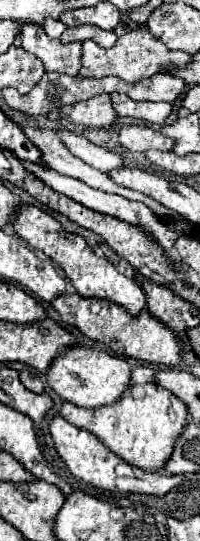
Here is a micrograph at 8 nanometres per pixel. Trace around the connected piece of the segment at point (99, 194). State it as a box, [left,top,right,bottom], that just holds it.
[25,161,177,251]

